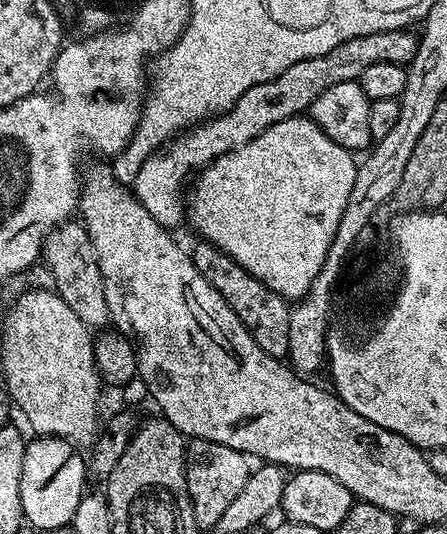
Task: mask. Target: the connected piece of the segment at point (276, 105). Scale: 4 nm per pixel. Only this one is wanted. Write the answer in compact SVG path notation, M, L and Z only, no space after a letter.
M411 29L387 30L374 32L370 36L358 36L354 40L346 40L338 44L326 56L314 56L302 60L298 64L290 64L286 72L274 76L274 80L254 84L246 88L243 96L236 101L225 114L217 114L215 118L201 122L192 129L183 131L171 142L156 150L138 168L138 176L132 181L131 189L136 199L166 228L173 228L182 222L182 194L180 189L197 172L204 169L217 158L234 148L242 148L254 136L266 132L274 124L287 118L303 115L310 103L318 100L326 88L339 82L355 82L370 68L370 64L398 64L404 66L411 62L416 44L417 35Z

